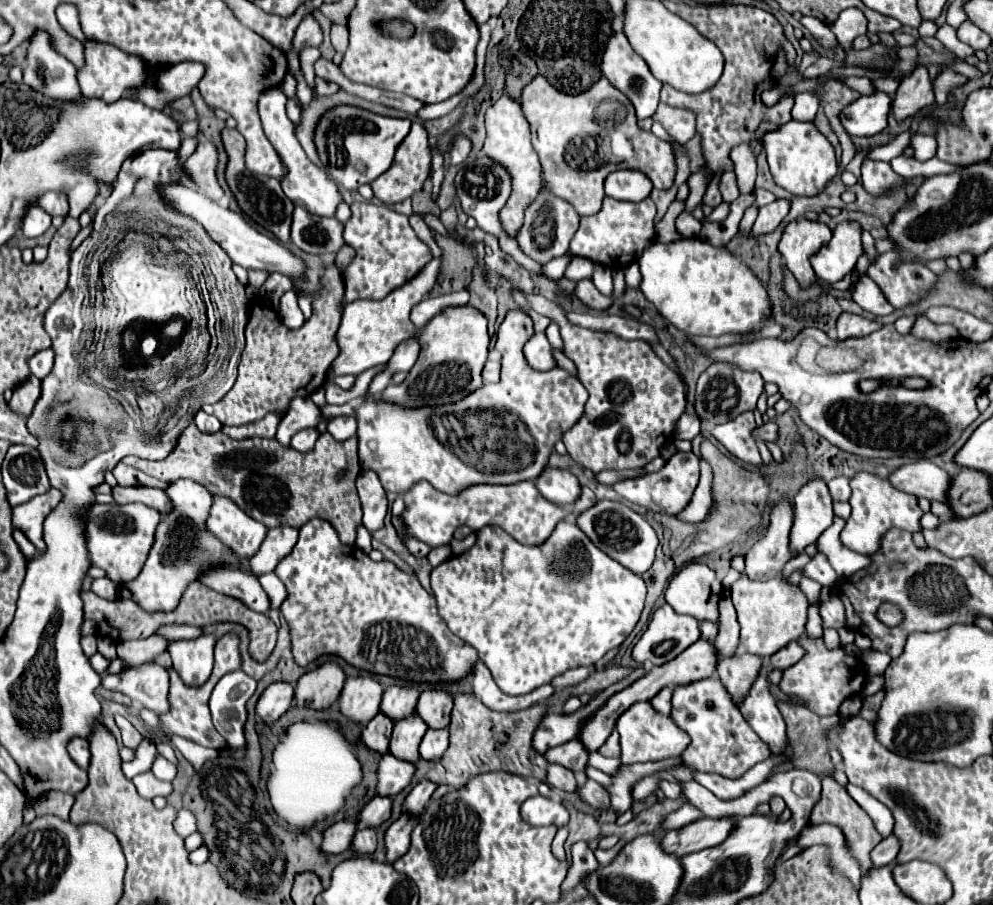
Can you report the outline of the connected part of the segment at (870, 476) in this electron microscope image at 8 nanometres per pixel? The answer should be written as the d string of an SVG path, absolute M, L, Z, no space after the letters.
M860 471L858 475L854 475L854 479L850 479L850 489L852 489L852 495L848 503L852 507L852 515L840 533L844 547L862 555L874 555L874 551L878 551L880 541L888 529L898 527L910 533L922 531L920 519L924 513L918 507L918 497L898 491L888 479L882 479L876 473Z

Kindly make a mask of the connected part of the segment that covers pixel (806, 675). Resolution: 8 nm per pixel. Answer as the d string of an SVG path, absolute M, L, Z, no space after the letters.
M804 635L804 637L800 637L798 643L804 647L806 655L802 661L794 663L794 667L784 669L782 681L780 681L782 693L790 695L790 699L794 703L804 705L808 711L812 711L820 717L838 713L842 701L858 695L866 683L866 669L862 667L862 659L844 653L842 647L828 649L824 645L822 637L812 639L808 635Z

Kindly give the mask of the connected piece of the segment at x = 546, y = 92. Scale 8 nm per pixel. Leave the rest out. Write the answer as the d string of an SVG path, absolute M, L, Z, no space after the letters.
M538 75L524 87L520 101L532 129L532 145L542 163L546 189L570 201L580 215L600 211L604 179L616 169L638 169L658 189L674 183L676 163L670 145L638 127L634 105L606 77L584 93L566 95Z

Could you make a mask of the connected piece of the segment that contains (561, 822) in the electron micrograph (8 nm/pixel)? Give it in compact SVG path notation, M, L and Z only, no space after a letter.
M536 795L524 801L522 805L522 819L530 825L556 825L564 827L570 819L566 807L562 803L556 803L548 797Z

